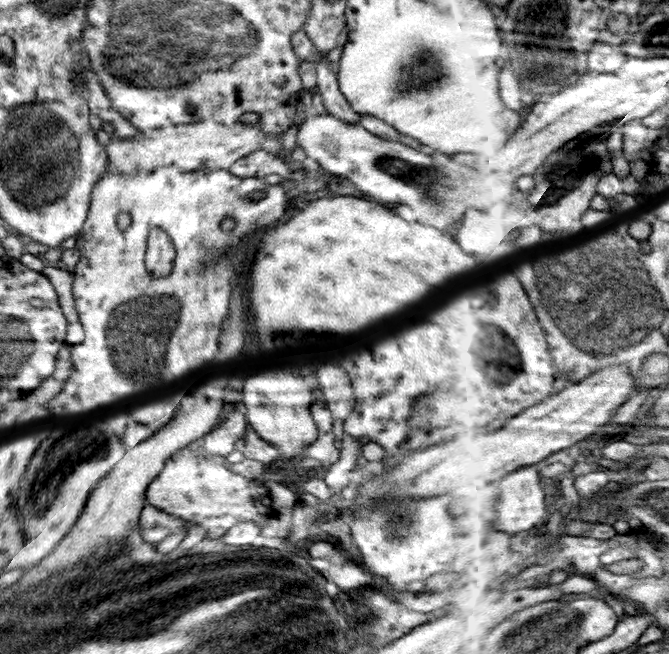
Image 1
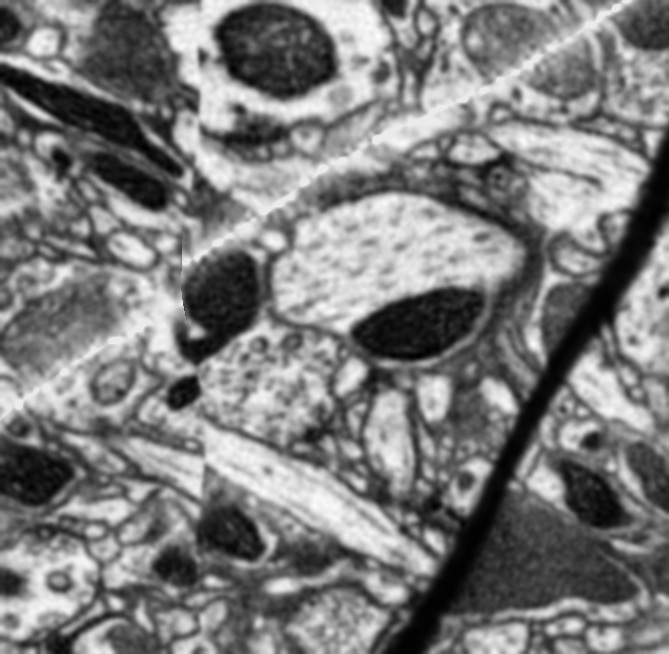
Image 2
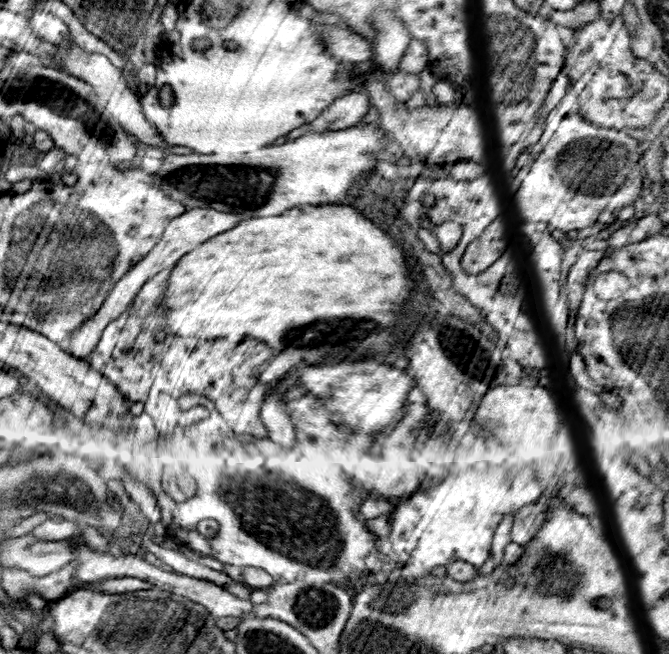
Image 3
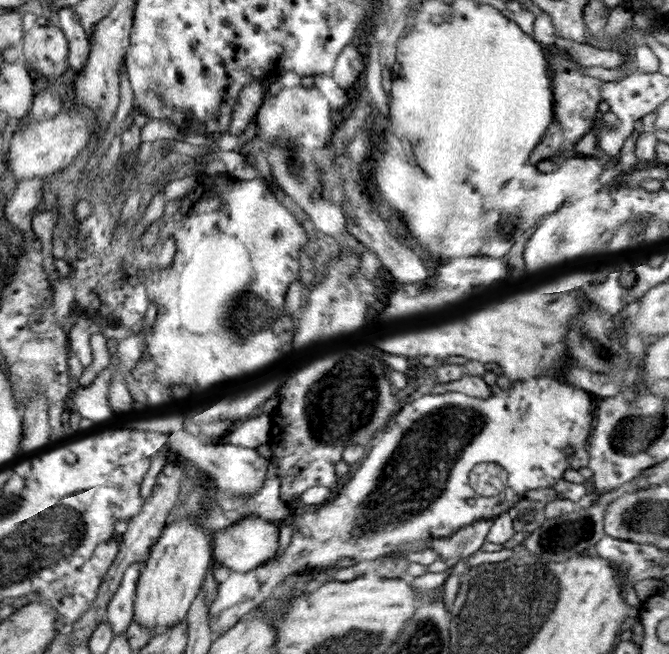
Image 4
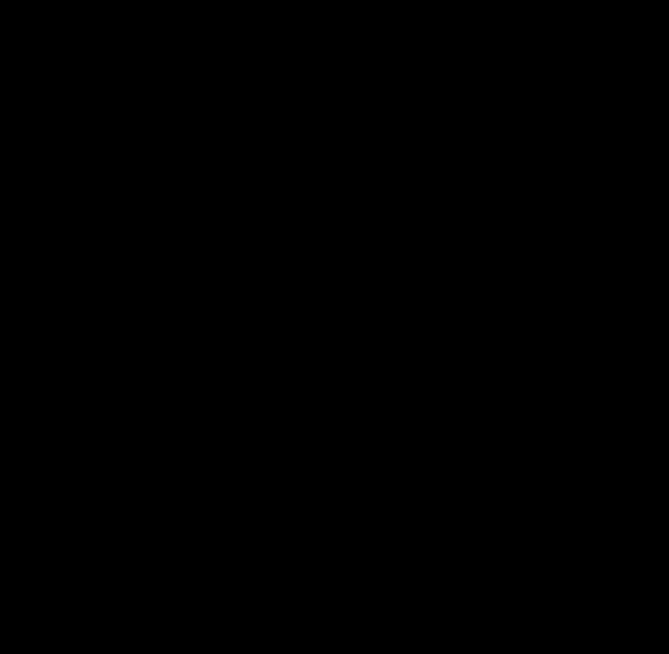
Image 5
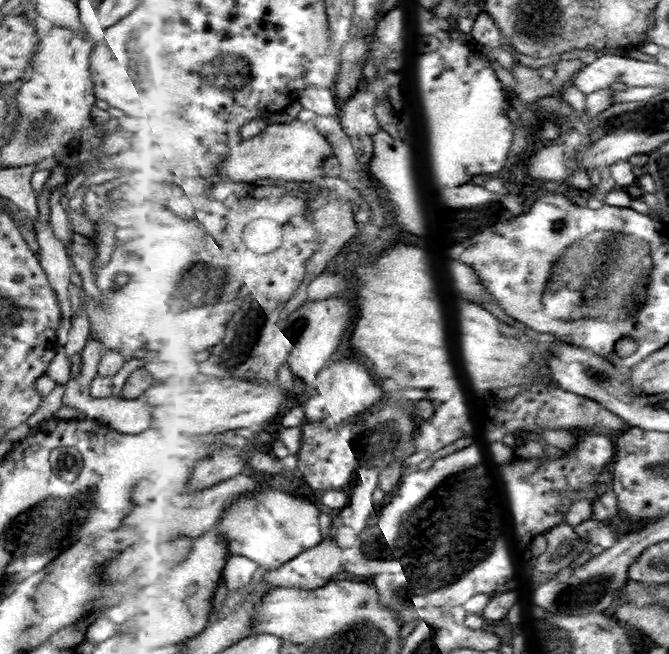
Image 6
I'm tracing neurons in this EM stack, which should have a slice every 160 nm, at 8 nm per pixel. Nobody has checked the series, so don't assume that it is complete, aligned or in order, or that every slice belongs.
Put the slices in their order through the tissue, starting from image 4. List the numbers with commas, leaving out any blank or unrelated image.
4, 6, 3, 1, 2

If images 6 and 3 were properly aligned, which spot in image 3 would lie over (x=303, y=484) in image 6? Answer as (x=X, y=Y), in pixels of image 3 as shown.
(x=418, y=494)

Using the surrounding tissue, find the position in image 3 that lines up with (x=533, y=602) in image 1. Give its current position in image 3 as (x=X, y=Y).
(x=152, y=595)

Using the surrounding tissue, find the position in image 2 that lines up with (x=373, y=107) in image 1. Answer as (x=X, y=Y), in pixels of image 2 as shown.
(x=332, y=91)

